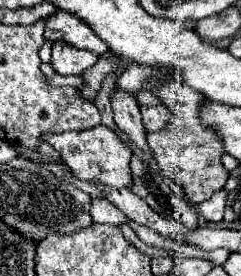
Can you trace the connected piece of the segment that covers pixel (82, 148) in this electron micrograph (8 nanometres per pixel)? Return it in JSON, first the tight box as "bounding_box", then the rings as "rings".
{"bounding_box":[42,126,132,188],"rings":[[[96,126],[92,130],[82,132],[62,132],[62,134],[44,134],[42,142],[50,144],[60,156],[62,162],[72,170],[78,180],[100,182],[110,188],[130,188],[132,172],[130,172],[130,148],[106,126]]]}

